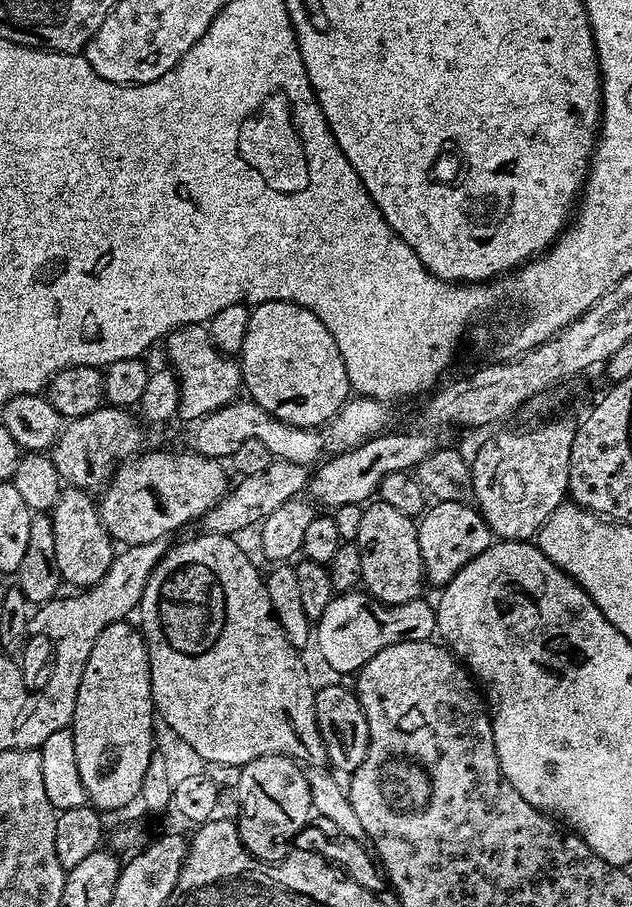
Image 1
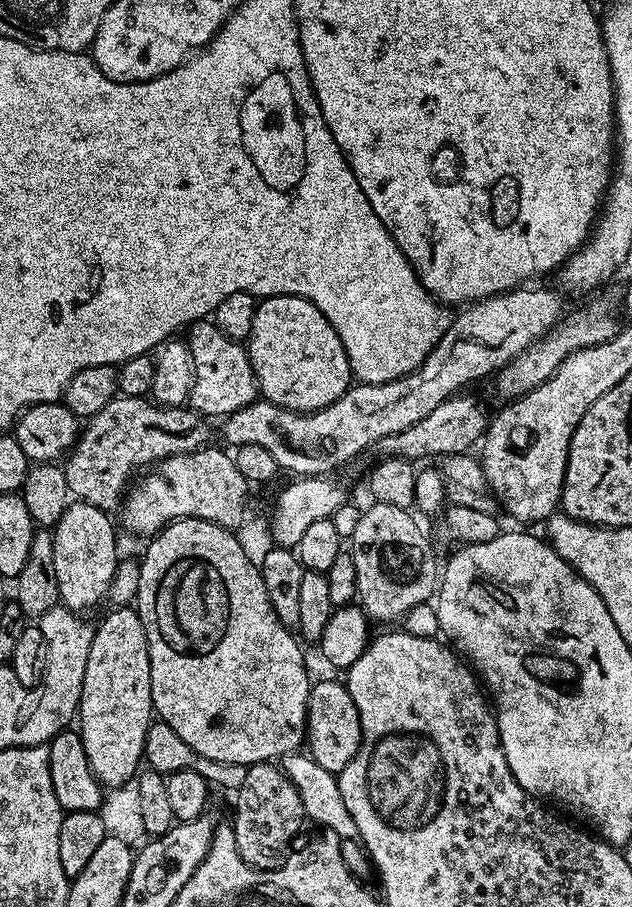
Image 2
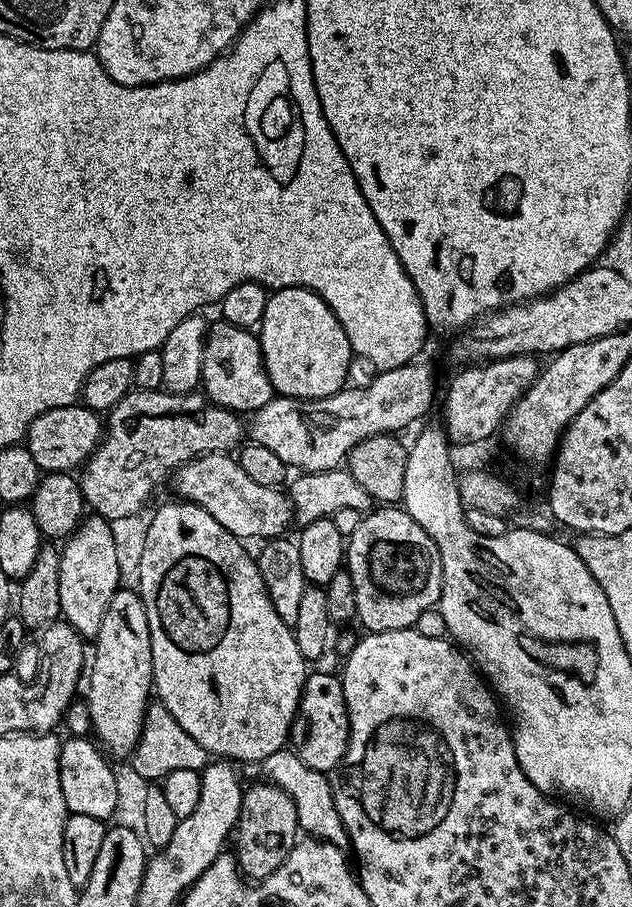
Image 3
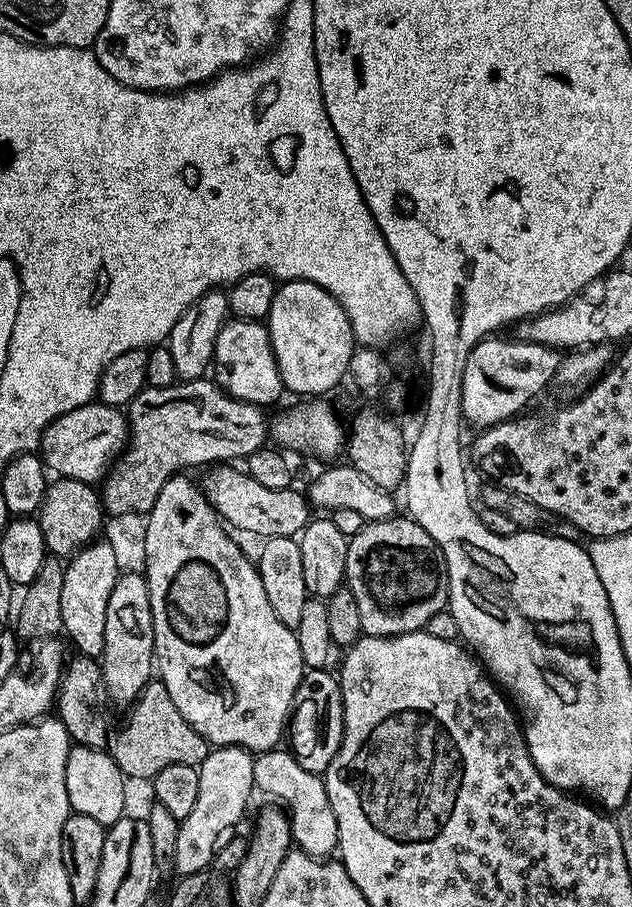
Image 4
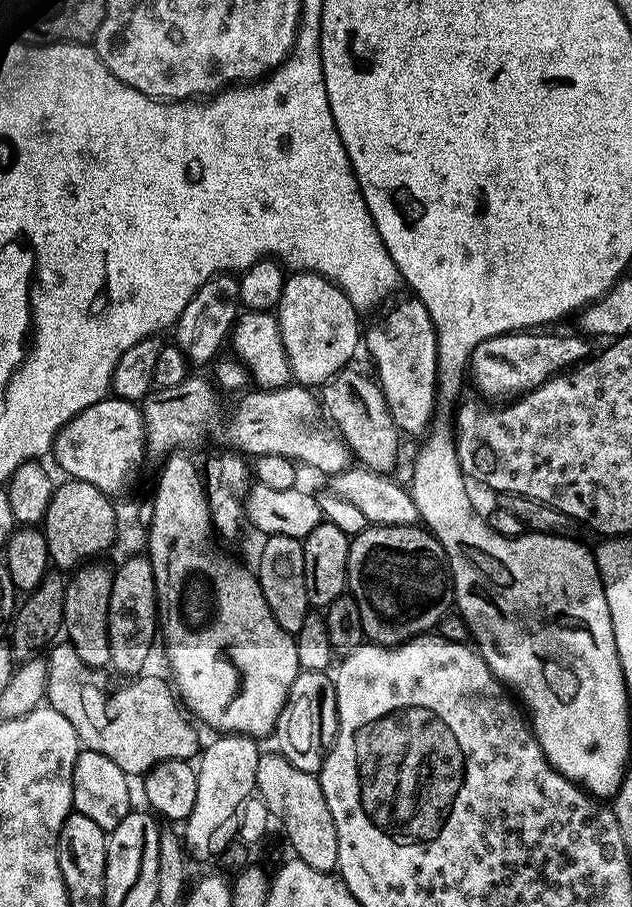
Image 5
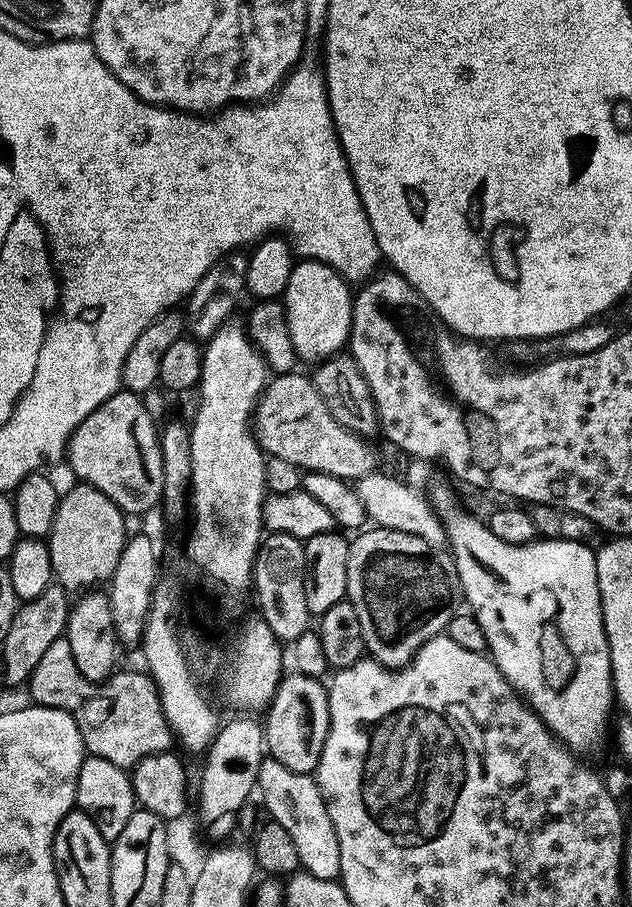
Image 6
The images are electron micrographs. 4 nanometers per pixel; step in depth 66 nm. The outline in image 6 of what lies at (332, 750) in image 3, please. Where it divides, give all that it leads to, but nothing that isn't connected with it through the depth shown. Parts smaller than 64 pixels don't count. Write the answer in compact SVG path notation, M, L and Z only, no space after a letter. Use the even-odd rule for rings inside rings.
M297 671L285 675L266 709L262 723L269 757L277 759L288 770L315 773L322 758L322 746L326 746L326 734L330 730L330 702L325 681Z

